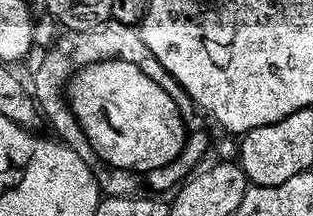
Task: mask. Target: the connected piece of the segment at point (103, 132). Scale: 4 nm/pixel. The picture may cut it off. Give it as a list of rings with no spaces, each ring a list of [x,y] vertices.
[[[114,59],[91,62],[88,65],[75,64],[67,76],[63,76],[63,84],[59,84],[59,108],[63,108],[63,116],[71,116],[71,124],[75,124],[75,132],[79,132],[83,151],[96,159],[97,165],[138,174],[150,173],[151,169],[166,164],[171,160],[180,139],[179,128],[175,125],[175,112],[171,101],[141,70],[137,64]]]

